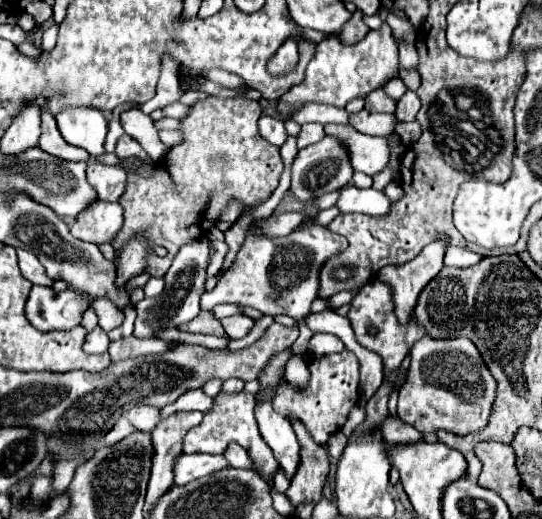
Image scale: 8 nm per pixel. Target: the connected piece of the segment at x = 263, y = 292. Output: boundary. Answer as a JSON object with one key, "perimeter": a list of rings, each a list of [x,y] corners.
{"perimeter":[[[287,191],[273,215],[281,215],[285,211],[303,213],[303,223],[293,229],[287,237],[265,237],[261,233],[255,233],[255,229],[265,219],[255,219],[233,265],[225,271],[213,291],[203,293],[201,309],[213,309],[219,303],[237,303],[241,307],[259,309],[261,313],[271,317],[289,315],[293,319],[301,319],[311,313],[311,303],[317,299],[319,291],[321,267],[329,257],[347,249],[347,239],[329,231],[323,225],[311,223],[311,219],[319,213],[315,199],[299,201],[293,197],[291,191]]]}

